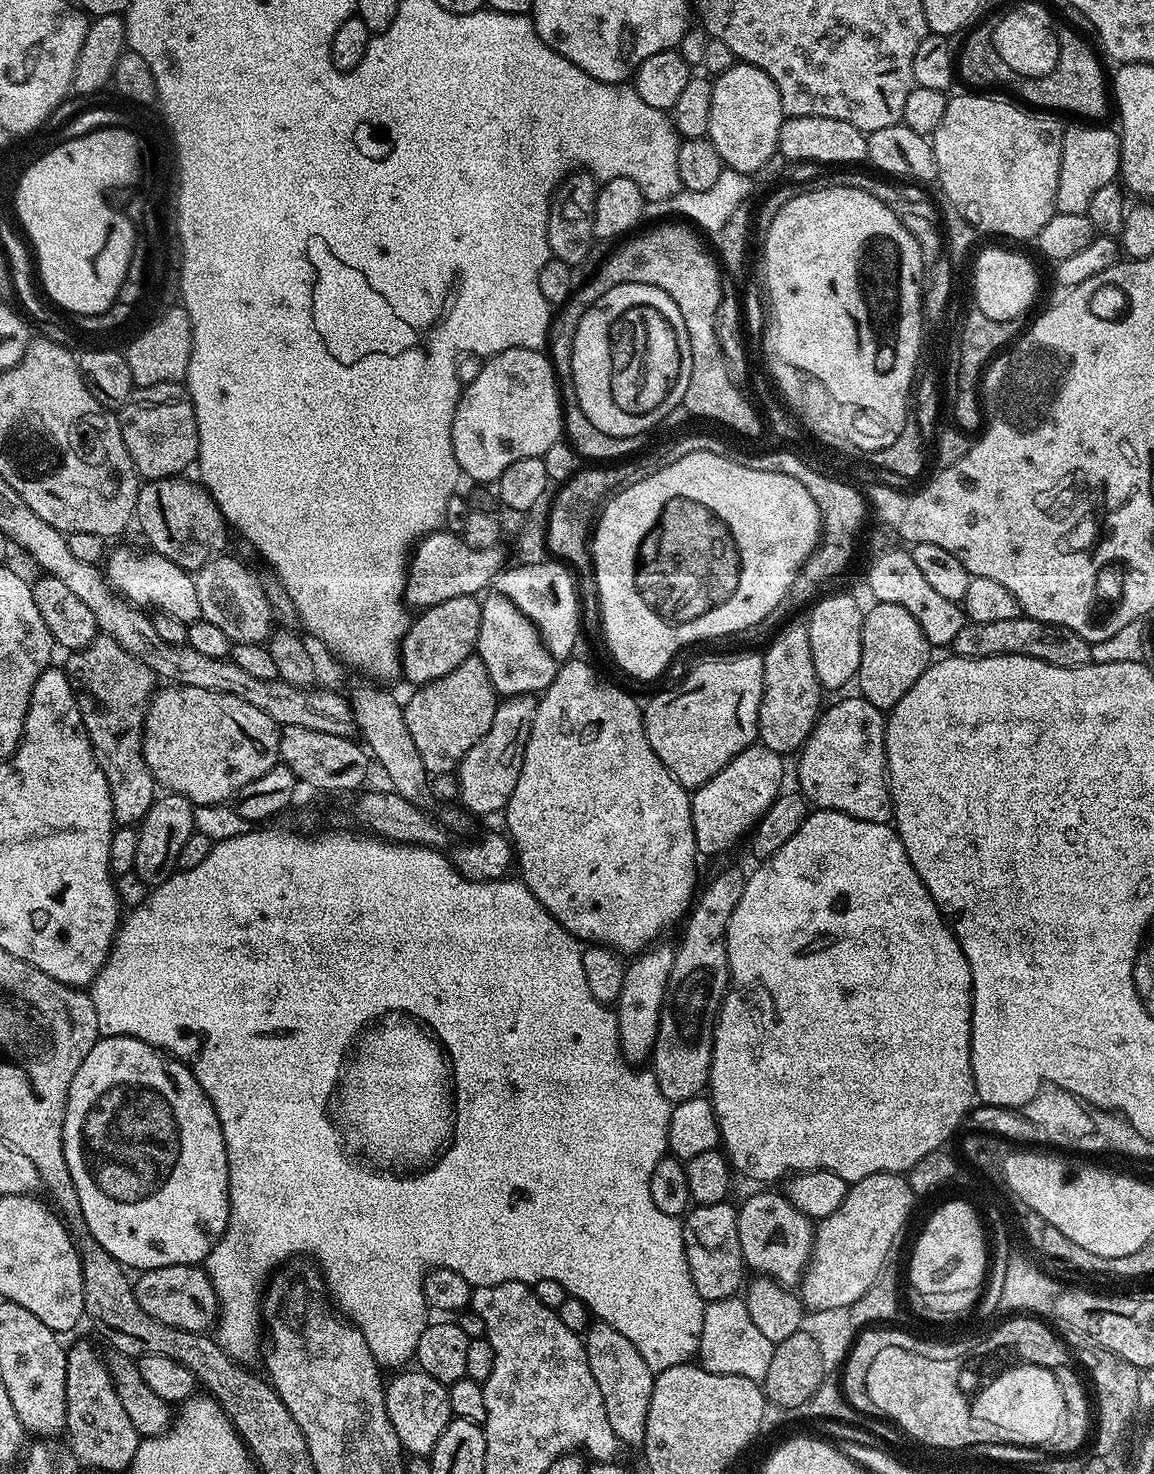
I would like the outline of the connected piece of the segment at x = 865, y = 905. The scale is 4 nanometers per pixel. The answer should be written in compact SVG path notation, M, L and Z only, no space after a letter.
M812 810L809 811L806 822L802 822L802 826L798 826L798 834L794 834L794 838L790 838L790 842L786 842L786 846L782 846L782 850L778 850L778 854L774 854L769 860L757 863L755 866L757 868L752 873L750 871L747 873L742 898L738 898L738 906L734 906L734 914L730 914L730 922L724 931L724 941L728 951L728 993L720 1004L720 1015L716 1017L716 1023L712 1030L712 1065L708 1075L707 1091L710 1093L714 1114L718 1118L723 1151L733 1169L739 1175L741 1172L742 1175L749 1176L752 1180L782 1179L781 1181L783 1181L791 1172L803 1174L817 1172L823 1168L827 1172L838 1174L838 1178L849 1182L870 1178L870 1174L879 1172L906 1174L918 1162L922 1162L922 1158L926 1158L926 1154L941 1151L947 1145L944 1143L959 1130L964 1115L971 1110L972 1104L974 1105L976 1087L972 1077L972 975L966 954L956 940L956 935L948 927L947 919L940 912L940 907L926 890L918 870L914 870L900 841L900 835L896 832L895 827L888 824L866 822L841 812Z

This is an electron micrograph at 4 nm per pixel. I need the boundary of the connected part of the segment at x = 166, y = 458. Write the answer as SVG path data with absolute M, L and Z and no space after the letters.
M183 383L136 388L131 400L119 409L120 433L137 473L145 481L180 476L198 460L198 422L192 399Z

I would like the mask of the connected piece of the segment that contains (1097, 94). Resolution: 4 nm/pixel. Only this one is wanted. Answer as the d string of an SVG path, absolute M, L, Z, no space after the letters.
M988 26L975 28L973 27L963 37L964 45L961 48L959 45L958 48L959 79L961 81L964 79L973 89L992 90L997 84L1000 88L1009 88L1010 91L1017 92L1021 96L1019 99L1033 109L1047 110L1052 114L1069 112L1072 116L1084 116L1080 118L1087 118L1092 122L1099 121L1096 119L1110 108L1110 84L1106 76L1104 80L1104 68L1100 65L1101 57L1097 49L1095 47L1092 49L1087 44L1089 41L1079 32L1069 31L1068 40L1066 36L1066 43L1060 50L1060 60L1053 72L1045 76L1023 76L1010 70L1010 66L1002 62L1002 54L998 54L992 41L992 28Z

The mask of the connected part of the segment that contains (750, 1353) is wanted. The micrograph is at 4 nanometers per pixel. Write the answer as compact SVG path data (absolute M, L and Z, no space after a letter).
M735 1296L705 1305L698 1362L707 1372L734 1374L750 1378L759 1384L763 1383L774 1348L775 1345L763 1337L758 1326L751 1321L743 1299Z

